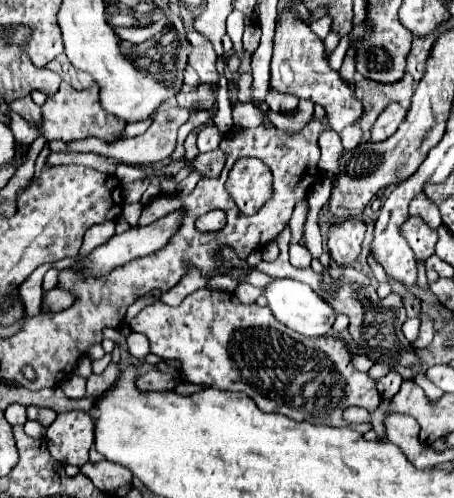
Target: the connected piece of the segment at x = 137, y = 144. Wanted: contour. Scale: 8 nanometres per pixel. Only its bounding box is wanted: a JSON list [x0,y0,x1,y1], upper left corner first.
[48,106,190,162]

